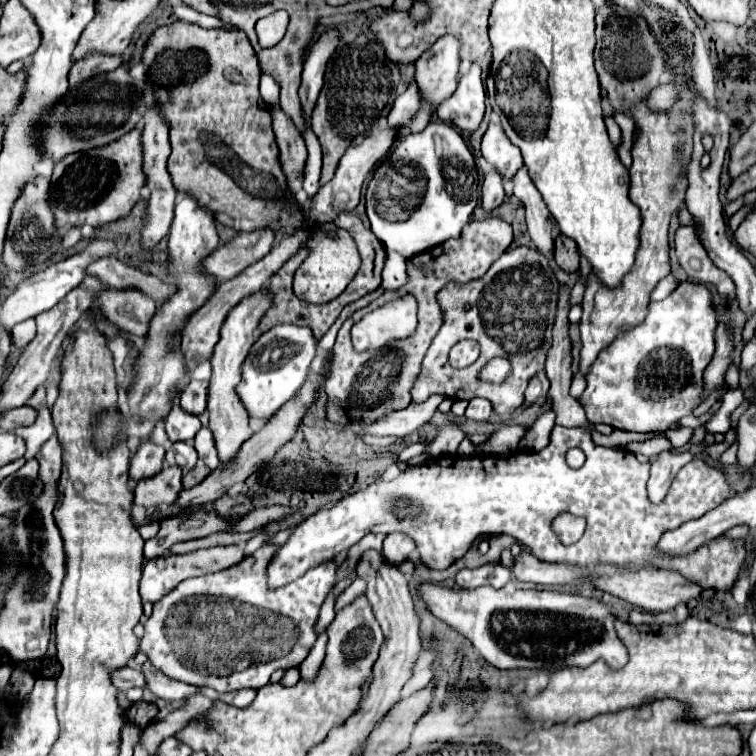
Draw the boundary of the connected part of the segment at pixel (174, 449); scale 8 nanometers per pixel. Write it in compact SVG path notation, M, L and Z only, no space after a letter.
M177 441L171 445L171 449L165 453L165 461L167 465L179 465L181 469L189 471L195 467L197 463L197 451L191 443L187 441Z

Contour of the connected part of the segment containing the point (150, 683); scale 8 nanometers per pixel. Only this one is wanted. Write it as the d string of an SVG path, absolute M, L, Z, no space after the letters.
M149 661L141 665L141 673L145 675L145 689L153 691L157 697L165 701L185 701L197 693L197 687L191 687L191 685L185 685L181 681L167 677L159 669L155 669Z

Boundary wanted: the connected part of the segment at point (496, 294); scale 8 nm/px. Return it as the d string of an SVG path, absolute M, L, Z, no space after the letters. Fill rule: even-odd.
M517 247L505 251L483 277L469 283L447 281L447 285L459 285L459 301L451 303L445 287L437 293L437 303L443 311L443 325L427 351L415 389L411 389L413 401L421 403L435 393L449 399L485 397L493 403L493 411L497 415L509 415L523 405L523 393L529 377L545 367L547 349L551 347L551 329L557 313L559 293L559 279L555 277L553 265L539 251ZM465 305L469 305L469 309L465 309ZM461 339L475 339L481 345L481 355L473 365L453 369L447 355L449 349ZM495 357L511 361L511 373L501 383L481 381L479 373L483 365Z

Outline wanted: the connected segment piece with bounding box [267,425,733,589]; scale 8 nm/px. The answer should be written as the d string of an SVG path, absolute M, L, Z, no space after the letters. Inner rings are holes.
M555 427L551 433L551 441L545 449L539 453L529 453L529 451L517 451L509 457L491 457L491 455L473 455L473 457L461 457L461 455L451 455L451 457L437 457L425 465L409 467L403 471L397 479L393 481L381 481L377 479L373 485L367 489L361 489L353 495L347 495L341 499L335 507L317 511L315 515L307 517L303 523L299 523L287 543L283 543L273 561L267 565L267 587L269 589L279 589L299 577L303 577L313 565L319 565L321 561L331 561L337 553L353 547L357 541L363 539L367 533L405 533L409 535L417 551L421 555L421 561L425 561L431 569L447 569L451 563L455 563L459 557L463 557L471 543L475 541L477 535L511 535L519 539L525 547L531 549L535 557L541 561L557 563L565 561L571 565L637 565L637 567L647 567L647 515L705 515L709 509L715 509L721 505L721 501L729 499L733 495L727 473L723 467L713 467L705 463L703 459L693 459L687 463L679 475L673 479L671 489L667 497L659 503L653 505L647 497L647 479L649 479L649 465L639 463L635 455L627 449L609 449L595 445L591 439L591 433L587 429L575 427ZM571 447L583 449L587 455L587 461L581 469L571 469L565 463L565 453ZM405 501L415 509L421 509L417 517L407 517L407 519L397 519L393 513L399 503ZM569 511L573 515L585 517L587 519L587 529L583 539L579 539L573 545L563 545L553 529L551 521L555 519L557 513Z

